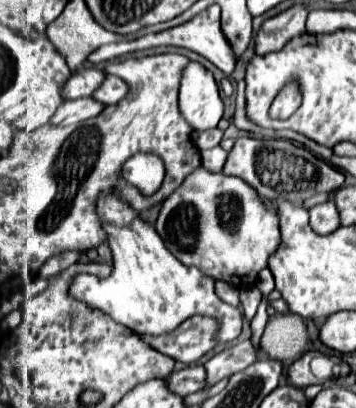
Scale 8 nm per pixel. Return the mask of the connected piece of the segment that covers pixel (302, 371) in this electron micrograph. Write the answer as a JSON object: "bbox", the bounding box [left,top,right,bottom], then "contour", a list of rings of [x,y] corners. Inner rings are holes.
{"bbox":[289,352,323,388],"contour":[[[307,352],[303,354],[299,360],[295,360],[289,366],[289,380],[293,386],[297,388],[305,388],[309,384],[323,384],[323,380],[319,380],[313,372],[311,372],[311,360],[315,358],[317,352]]]}

